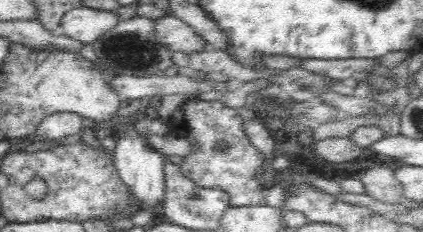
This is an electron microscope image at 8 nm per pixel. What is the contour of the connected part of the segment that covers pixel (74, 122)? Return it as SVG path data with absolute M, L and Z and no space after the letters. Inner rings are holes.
M55 113L46 116L37 130L35 130L35 136L39 140L61 140L68 136L73 136L81 132L83 129L83 120L77 114L73 113Z

